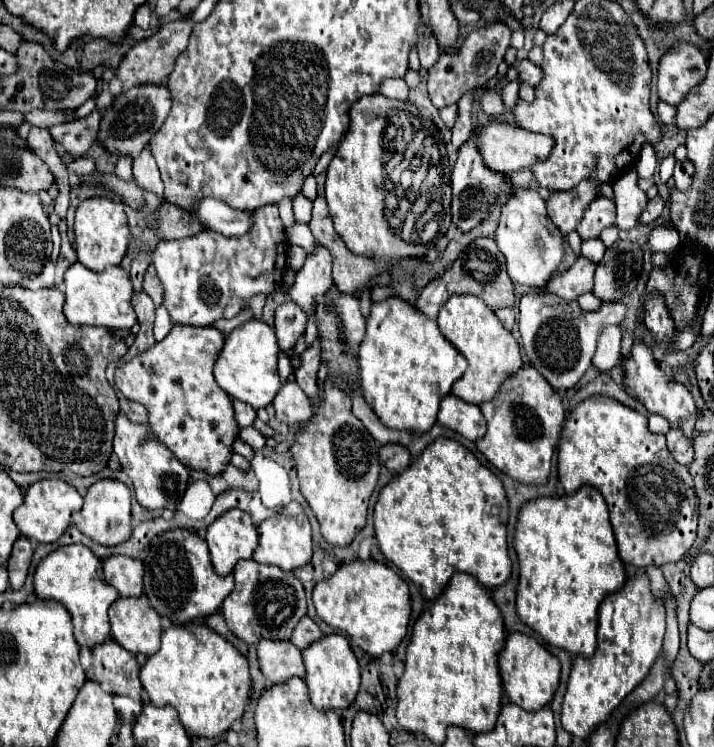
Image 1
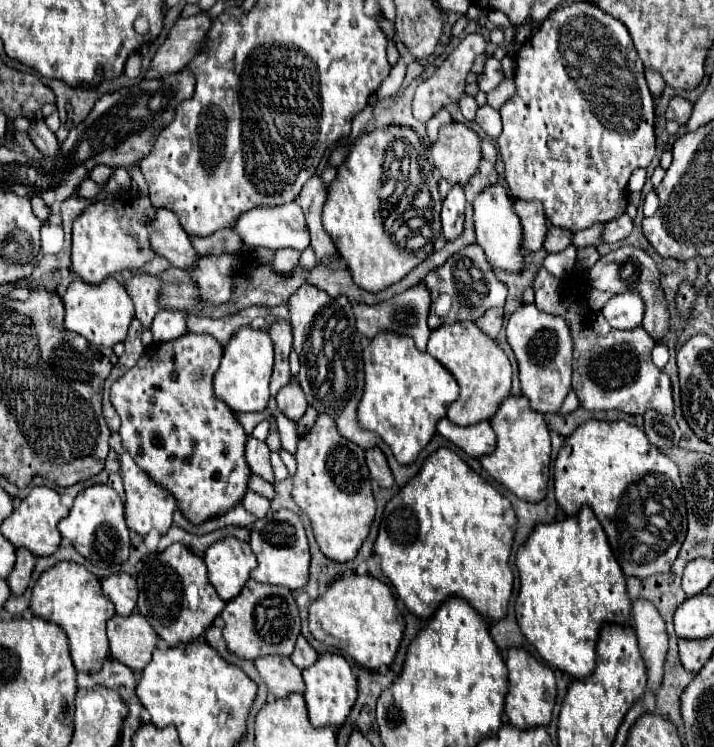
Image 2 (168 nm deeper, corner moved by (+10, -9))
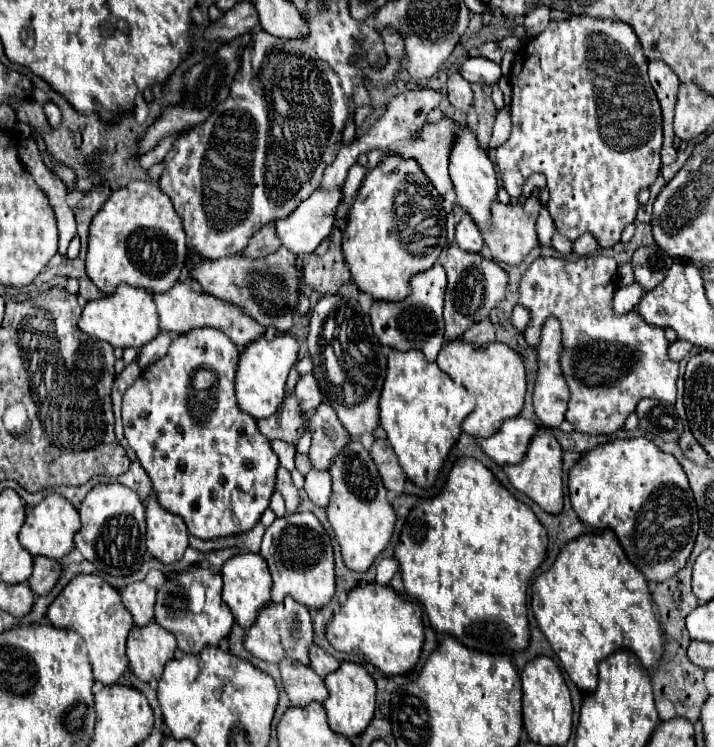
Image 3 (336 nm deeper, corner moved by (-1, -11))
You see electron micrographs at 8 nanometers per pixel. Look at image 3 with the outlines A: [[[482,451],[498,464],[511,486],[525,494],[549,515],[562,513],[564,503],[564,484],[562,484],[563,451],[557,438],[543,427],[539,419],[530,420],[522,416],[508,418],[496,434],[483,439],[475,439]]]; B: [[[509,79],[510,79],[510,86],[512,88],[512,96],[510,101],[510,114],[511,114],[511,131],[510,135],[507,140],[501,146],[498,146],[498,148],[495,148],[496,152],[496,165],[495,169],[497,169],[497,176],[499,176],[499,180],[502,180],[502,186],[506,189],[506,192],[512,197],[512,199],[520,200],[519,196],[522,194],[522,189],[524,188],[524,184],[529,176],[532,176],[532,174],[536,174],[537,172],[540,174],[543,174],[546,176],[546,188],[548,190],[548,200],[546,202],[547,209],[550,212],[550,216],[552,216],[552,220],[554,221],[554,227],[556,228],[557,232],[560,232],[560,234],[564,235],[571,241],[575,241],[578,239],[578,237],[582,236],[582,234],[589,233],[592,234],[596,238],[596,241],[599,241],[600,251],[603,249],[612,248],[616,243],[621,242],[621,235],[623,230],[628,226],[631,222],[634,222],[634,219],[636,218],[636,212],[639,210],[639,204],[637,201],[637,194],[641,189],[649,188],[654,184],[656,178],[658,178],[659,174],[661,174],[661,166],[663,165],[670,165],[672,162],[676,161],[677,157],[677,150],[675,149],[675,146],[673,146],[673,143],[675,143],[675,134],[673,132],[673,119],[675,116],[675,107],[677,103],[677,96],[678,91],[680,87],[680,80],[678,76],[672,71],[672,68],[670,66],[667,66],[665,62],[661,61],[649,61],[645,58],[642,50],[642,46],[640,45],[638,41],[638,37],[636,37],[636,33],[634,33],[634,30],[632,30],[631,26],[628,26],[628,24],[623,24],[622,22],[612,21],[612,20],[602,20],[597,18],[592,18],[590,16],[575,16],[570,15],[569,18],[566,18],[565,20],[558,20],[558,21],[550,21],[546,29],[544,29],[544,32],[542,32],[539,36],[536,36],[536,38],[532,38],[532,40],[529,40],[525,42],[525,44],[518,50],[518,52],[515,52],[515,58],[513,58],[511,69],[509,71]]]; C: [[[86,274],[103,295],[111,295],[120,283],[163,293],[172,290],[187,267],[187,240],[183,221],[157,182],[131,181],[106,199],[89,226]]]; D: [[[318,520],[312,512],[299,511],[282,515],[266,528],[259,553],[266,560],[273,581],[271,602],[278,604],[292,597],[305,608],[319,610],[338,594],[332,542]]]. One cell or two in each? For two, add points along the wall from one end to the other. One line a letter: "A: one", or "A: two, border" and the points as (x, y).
A: two, border (543, 427), (528, 442), (528, 448), (522, 460), (515, 464), (507, 463), (501, 467)
B: two, border (649, 61), (646, 71), (662, 118), (659, 154), (663, 164)
C: one
D: one

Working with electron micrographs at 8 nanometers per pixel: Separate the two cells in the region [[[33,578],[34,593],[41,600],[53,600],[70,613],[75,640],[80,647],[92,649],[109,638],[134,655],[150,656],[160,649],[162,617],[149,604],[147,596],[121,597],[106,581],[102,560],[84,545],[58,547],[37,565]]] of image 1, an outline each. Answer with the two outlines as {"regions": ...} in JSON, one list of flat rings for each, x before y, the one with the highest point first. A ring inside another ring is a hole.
{"regions":[[[69,544,64,545,64,547,58,547,56,551,46,555,46,557,38,563,34,575,33,584,36,597,41,600,57,601,63,605,64,609,67,609,72,619,75,640,80,647,92,649,97,647,97,645,103,644,107,639,112,638,108,611,111,604,115,602,116,599,119,599,120,595,119,592,106,581,105,574,103,573,102,560,99,560,99,558,91,552,91,549,80,544]],[[120,596,111,604,108,617,112,638,124,649,146,656,159,651,162,617,149,604,147,596]]]}

